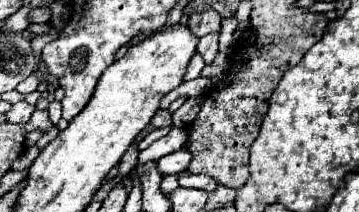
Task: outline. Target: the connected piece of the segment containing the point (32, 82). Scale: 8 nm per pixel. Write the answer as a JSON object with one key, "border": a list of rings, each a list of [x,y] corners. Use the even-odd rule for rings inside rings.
{"border":[[[30,75],[28,79],[24,79],[24,81],[22,81],[22,83],[16,87],[16,91],[18,91],[18,93],[22,93],[22,95],[28,95],[28,93],[36,91],[40,83],[42,83],[42,79],[40,79],[40,77],[36,77],[36,75]]]}

